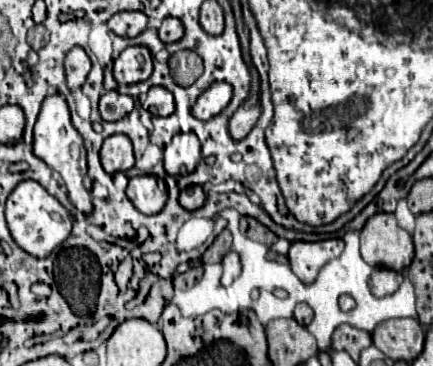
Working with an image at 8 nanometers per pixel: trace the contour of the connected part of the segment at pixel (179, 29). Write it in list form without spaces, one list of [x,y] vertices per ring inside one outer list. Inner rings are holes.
[[[166,18],[158,30],[158,36],[164,44],[170,44],[170,42],[178,42],[182,36],[184,36],[184,26],[178,18]]]

